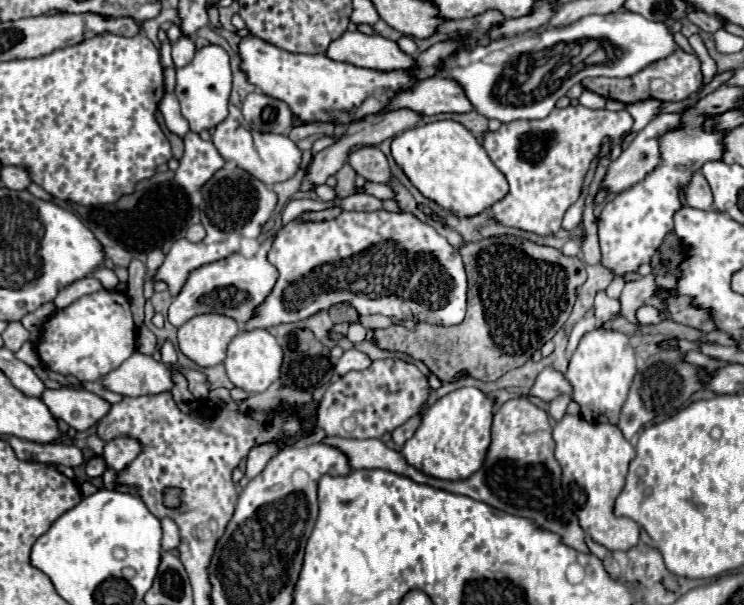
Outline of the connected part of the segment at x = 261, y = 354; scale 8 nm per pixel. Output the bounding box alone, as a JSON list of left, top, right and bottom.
[224,329,282,393]

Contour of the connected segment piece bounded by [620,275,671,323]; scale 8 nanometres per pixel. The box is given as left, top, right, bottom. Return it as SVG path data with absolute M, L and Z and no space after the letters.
M646 275L638 281L626 281L620 296L620 303L621 312L628 317L628 321L638 323L636 317L634 317L634 311L643 305L654 306L664 313L665 318L671 318L668 308L662 305L659 297L656 297L655 289L654 275Z

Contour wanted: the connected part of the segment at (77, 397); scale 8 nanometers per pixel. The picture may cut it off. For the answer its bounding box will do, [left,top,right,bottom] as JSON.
[42,389,112,431]

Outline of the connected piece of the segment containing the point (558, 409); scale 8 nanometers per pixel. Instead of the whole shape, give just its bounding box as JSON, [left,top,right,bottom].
[550,395,570,421]

